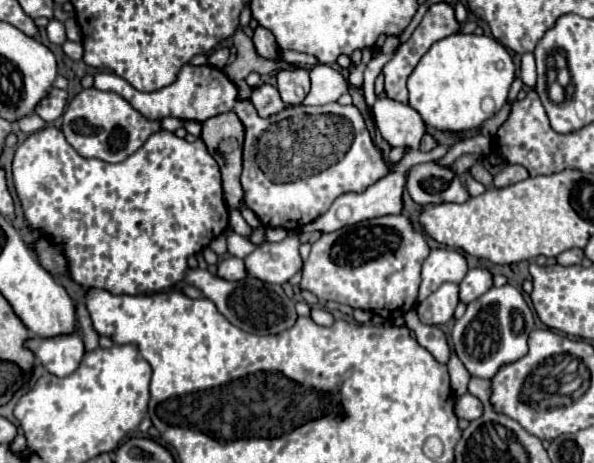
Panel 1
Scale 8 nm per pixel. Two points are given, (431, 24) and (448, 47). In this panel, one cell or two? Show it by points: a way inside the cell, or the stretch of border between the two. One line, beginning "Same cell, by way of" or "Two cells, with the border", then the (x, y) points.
Two cells, with the border (409, 104), (407, 80), (420, 62), (420, 59), (436, 41), (460, 32)

